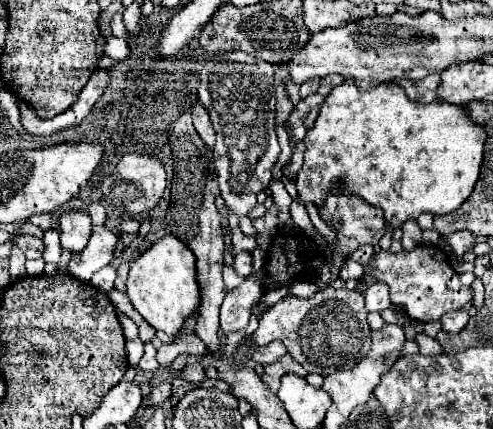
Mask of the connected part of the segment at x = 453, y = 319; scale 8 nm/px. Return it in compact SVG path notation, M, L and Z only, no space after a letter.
M452 310L452 312L446 312L440 322L442 322L442 330L444 332L450 332L450 334L458 334L466 324L468 324L468 312L466 310Z

